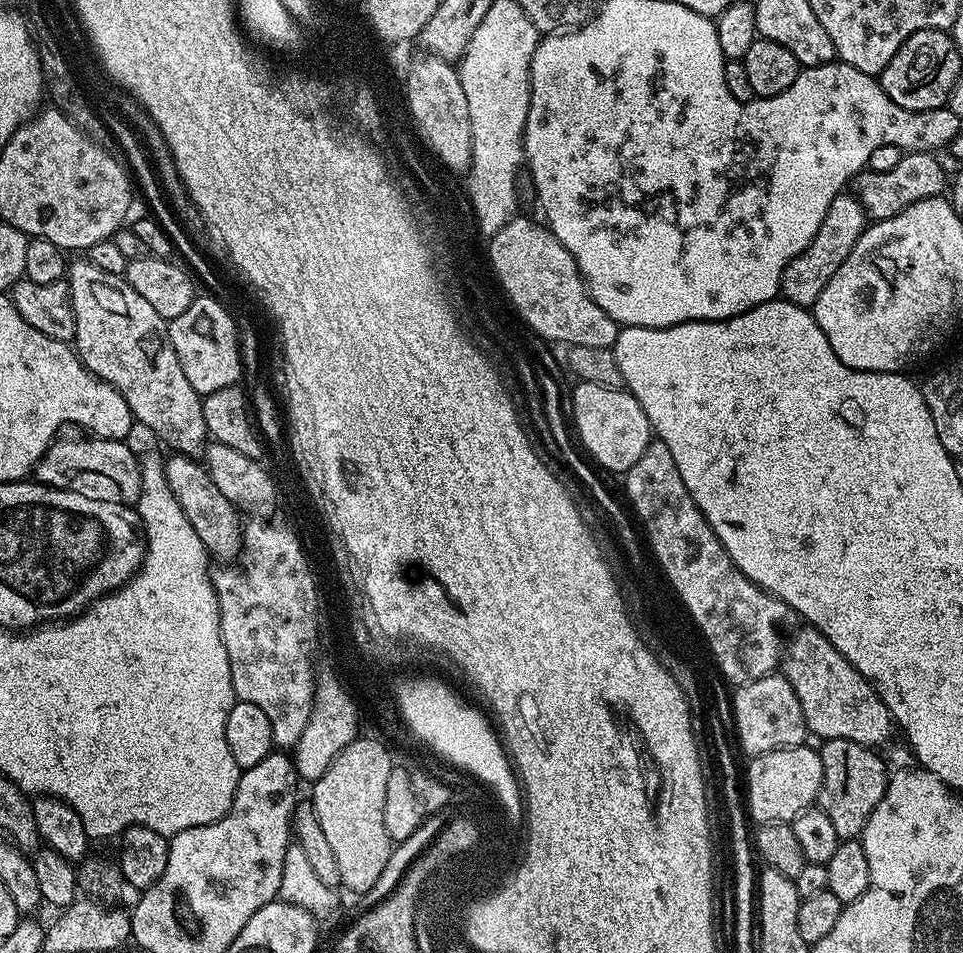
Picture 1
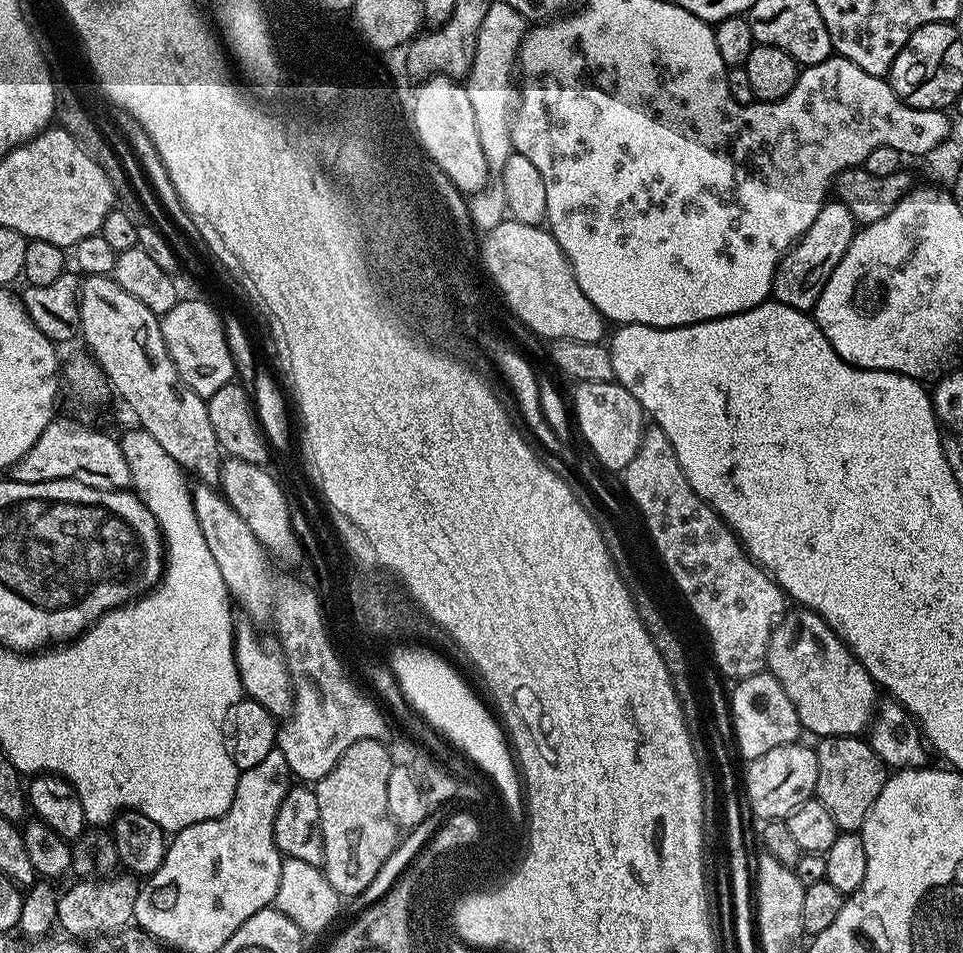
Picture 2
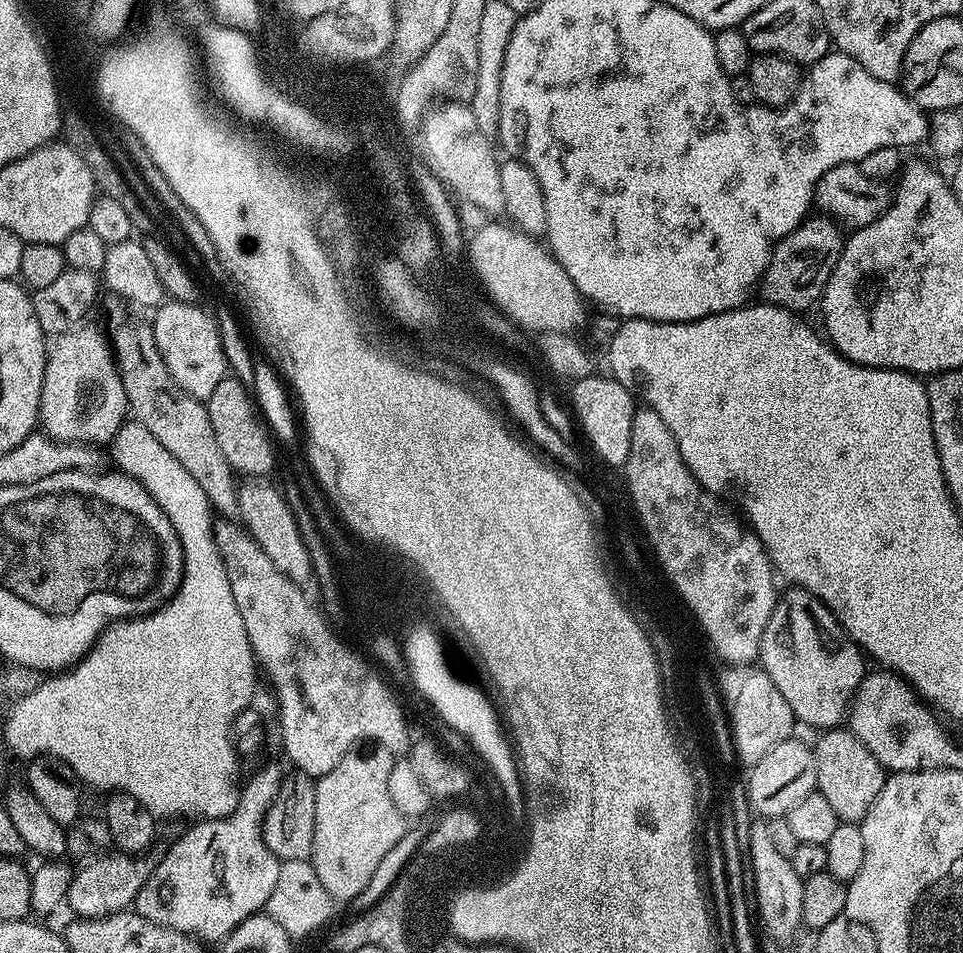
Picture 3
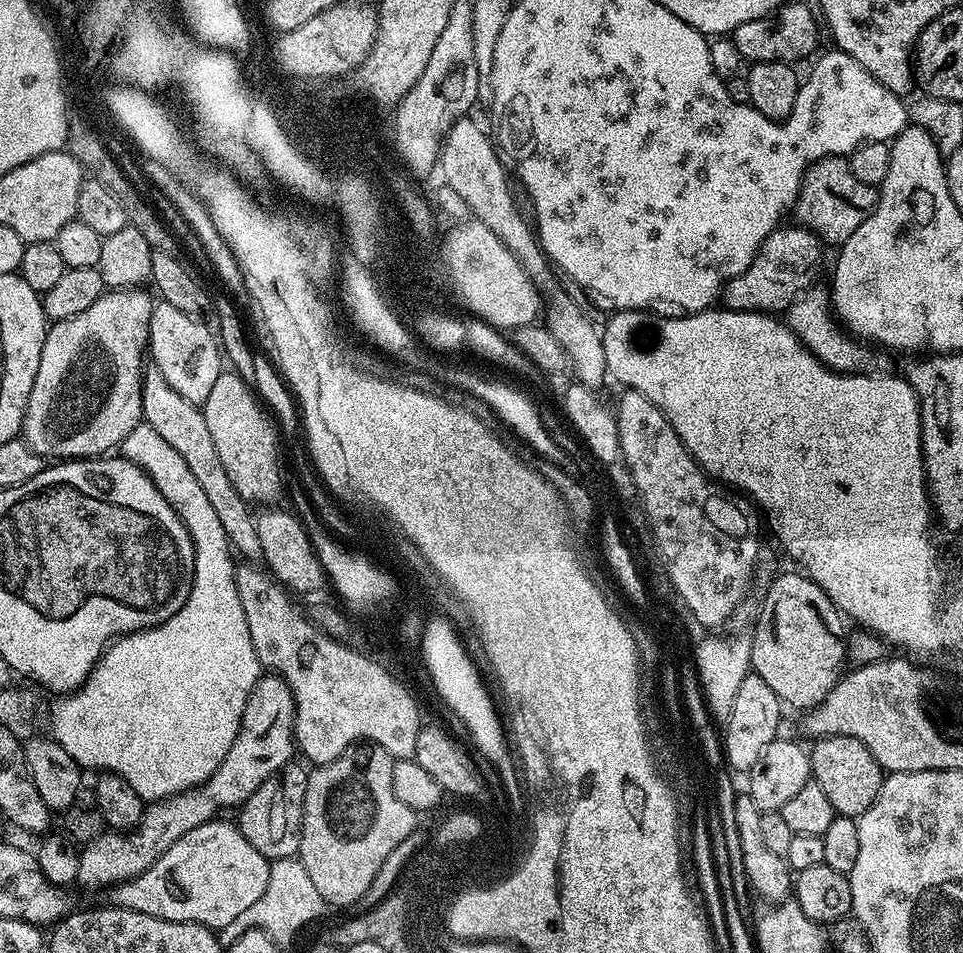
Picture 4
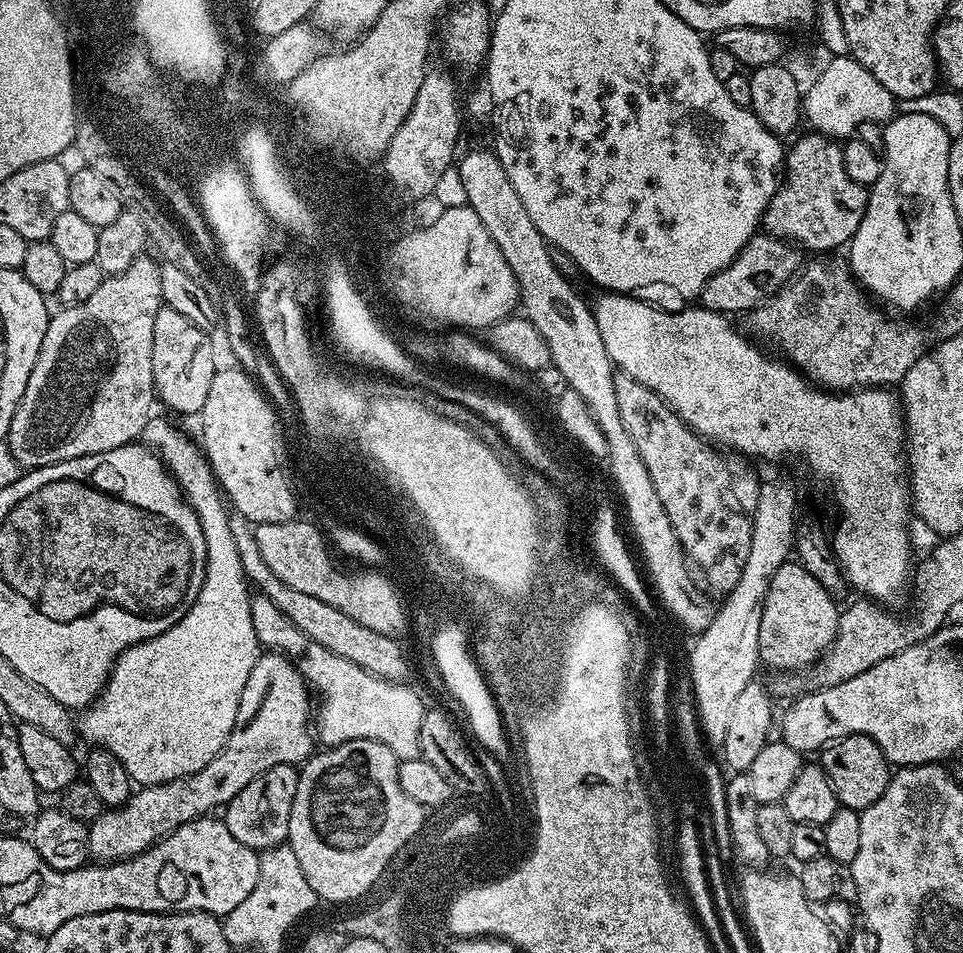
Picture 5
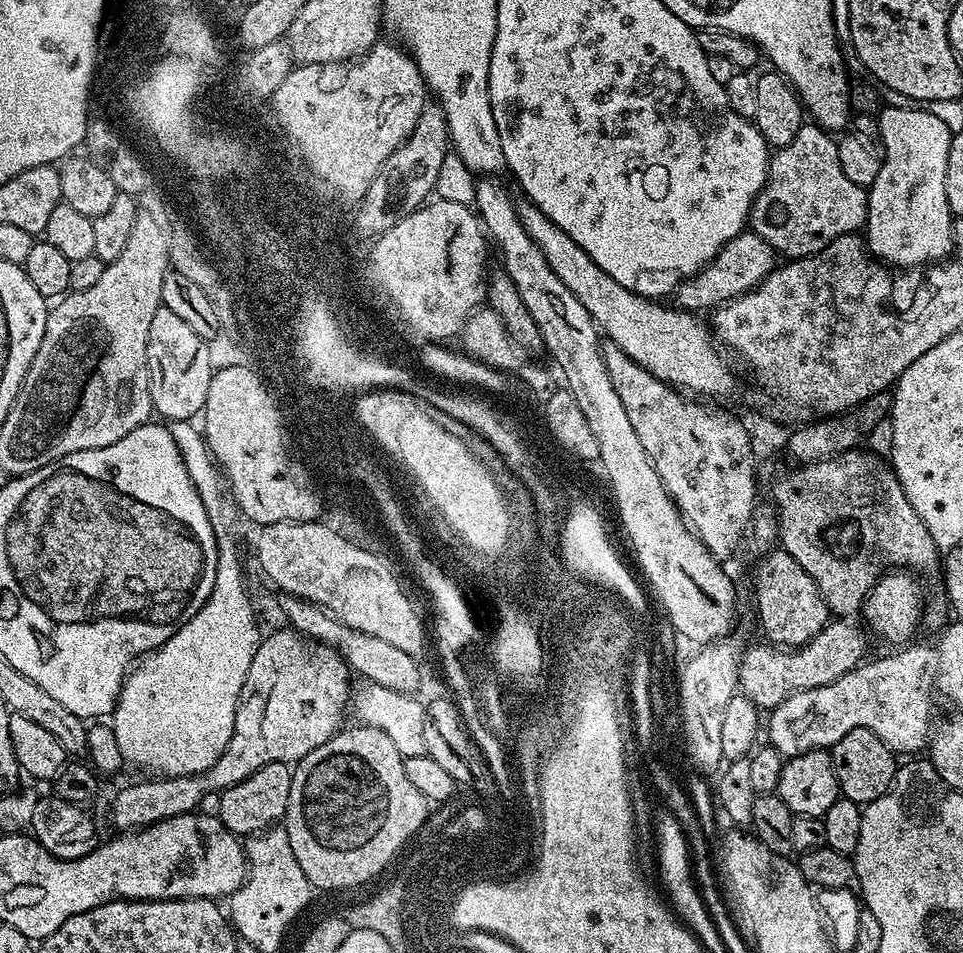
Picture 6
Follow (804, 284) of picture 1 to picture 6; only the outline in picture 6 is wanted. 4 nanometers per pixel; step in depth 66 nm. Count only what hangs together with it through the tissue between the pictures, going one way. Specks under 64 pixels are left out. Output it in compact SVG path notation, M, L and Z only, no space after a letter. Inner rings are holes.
M745 230L730 238L726 247L722 248L712 260L691 278L684 278L679 281L680 285L676 288L675 303L681 309L693 314L699 313L699 308L715 310L728 300L738 298L742 294L752 291L772 273L773 268L777 267L778 256L772 251L758 234L751 230Z

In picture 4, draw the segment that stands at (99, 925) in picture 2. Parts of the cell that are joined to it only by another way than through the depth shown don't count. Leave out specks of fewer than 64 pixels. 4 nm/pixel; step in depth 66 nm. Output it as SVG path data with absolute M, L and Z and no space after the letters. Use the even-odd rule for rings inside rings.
M275 674L261 675L244 707L238 734L212 777L196 788L187 788L164 800L151 801L135 828L126 832L105 830L98 838L83 845L78 852L75 883L85 884L88 888L107 889L123 880L132 880L142 875L162 854L166 854L166 850L170 850L182 834L202 826L207 820L217 819L216 808L235 809L245 804L250 794L262 786L262 782L277 775L297 755L296 738L292 734L295 717L296 703L292 701L292 691L284 679Z

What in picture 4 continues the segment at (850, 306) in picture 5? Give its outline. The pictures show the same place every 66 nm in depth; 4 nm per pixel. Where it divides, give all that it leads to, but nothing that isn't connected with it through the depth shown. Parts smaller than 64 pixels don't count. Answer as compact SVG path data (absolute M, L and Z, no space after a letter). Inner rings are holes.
M813 286L803 296L796 297L796 300L786 309L786 323L793 334L827 368L832 368L835 372L855 372L857 374L867 373L871 369L868 367L872 364L873 349L845 331L839 319L834 315L829 293L825 289L823 292L820 286Z

